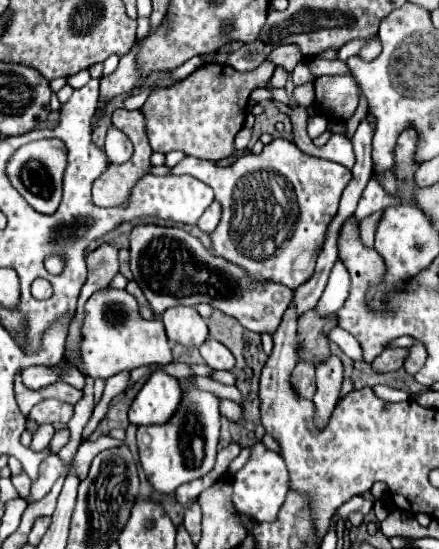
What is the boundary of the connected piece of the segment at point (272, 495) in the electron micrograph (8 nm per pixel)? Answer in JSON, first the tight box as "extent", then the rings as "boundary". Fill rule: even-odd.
{"extent":[232,443,288,523],"boundary":[[[256,443],[250,449],[248,463],[234,475],[232,479],[232,503],[238,511],[252,517],[254,521],[266,521],[270,523],[276,519],[284,499],[288,493],[288,469],[280,453],[270,451],[264,447],[264,443]]]}

